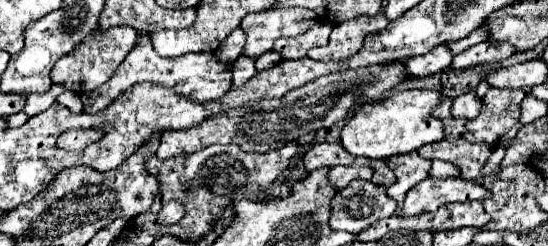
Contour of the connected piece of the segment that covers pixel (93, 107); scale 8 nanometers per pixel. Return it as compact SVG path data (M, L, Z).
M140 33L138 43L126 55L126 59L118 65L118 69L114 71L110 81L106 81L106 85L98 85L96 89L80 95L82 105L84 105L84 113L98 113L98 111L106 109L110 105L110 101L114 101L114 97L122 95L134 83L144 83L144 81L164 85L164 87L174 89L176 93L186 95L194 101L202 101L202 103L204 101L216 101L218 97L228 93L232 87L232 65L218 61L214 53L186 53L186 55L172 57L172 59L160 57L152 47L150 35Z

